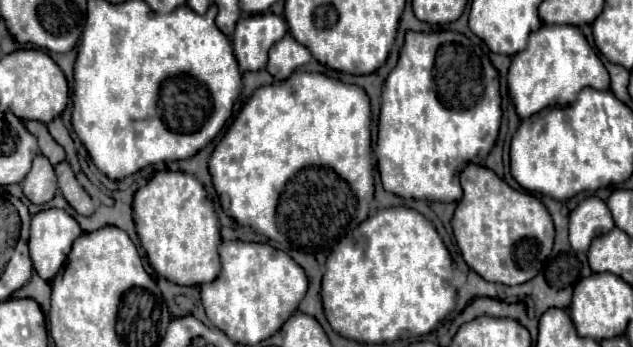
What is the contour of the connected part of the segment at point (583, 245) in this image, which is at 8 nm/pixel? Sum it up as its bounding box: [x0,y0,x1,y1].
[570,196,614,252]

